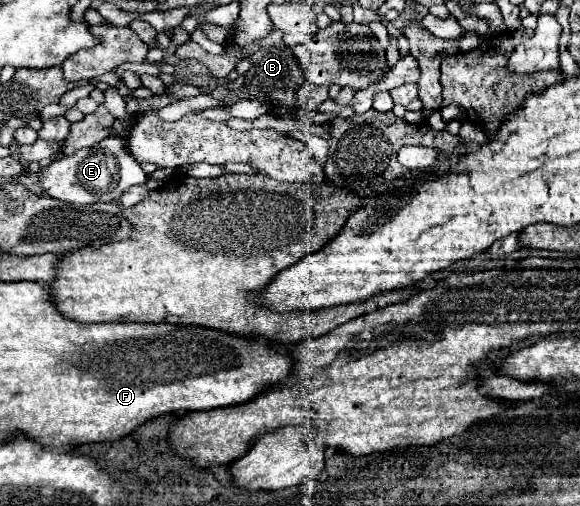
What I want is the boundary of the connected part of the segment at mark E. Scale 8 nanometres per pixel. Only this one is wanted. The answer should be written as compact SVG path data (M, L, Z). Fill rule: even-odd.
M120 137L104 139L90 149L76 151L74 155L62 157L52 165L40 169L42 189L54 199L62 199L74 205L92 205L96 201L116 201L132 185L140 185L144 181L146 181L146 173L142 171L140 163L136 163L134 159L130 159L130 155L126 155L126 151L122 151Z

